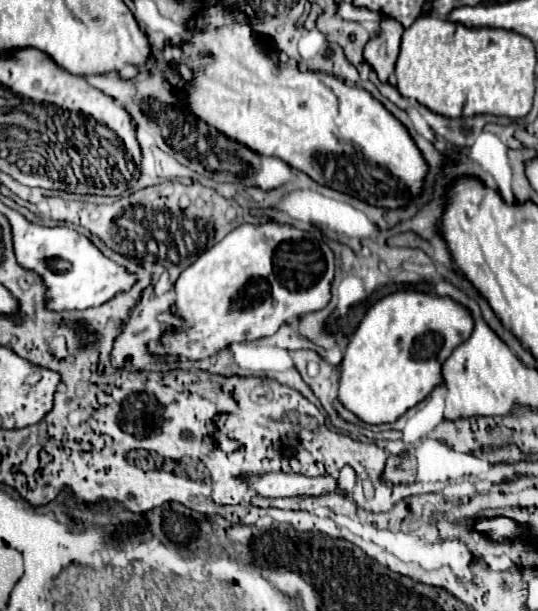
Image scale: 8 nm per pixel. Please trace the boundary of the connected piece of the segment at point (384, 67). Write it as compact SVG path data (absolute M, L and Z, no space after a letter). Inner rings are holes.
M387 16L381 22L379 38L369 40L369 44L365 46L365 62L375 70L381 82L387 82L395 72L401 32L403 32L403 26L397 24L397 20Z

